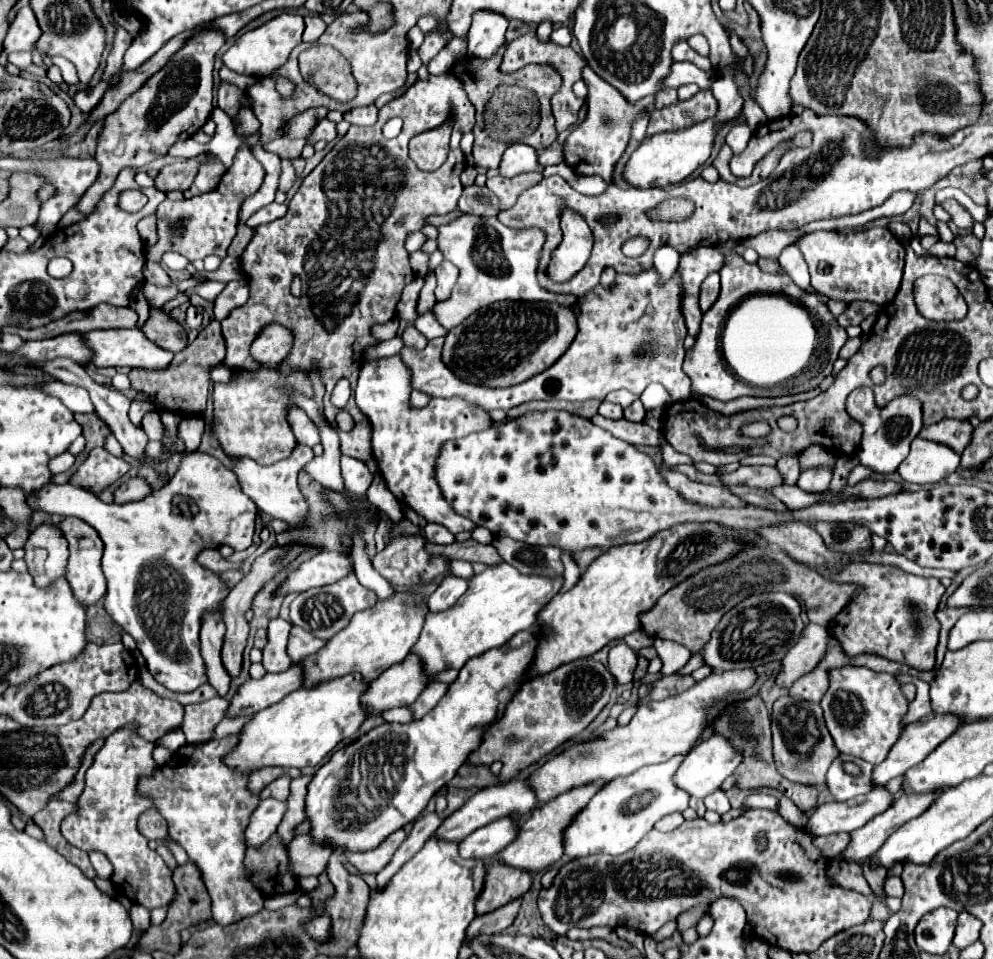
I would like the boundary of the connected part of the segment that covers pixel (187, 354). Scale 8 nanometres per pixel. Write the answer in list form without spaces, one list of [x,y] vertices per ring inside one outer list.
[[[212,320],[206,328],[200,330],[198,338],[188,344],[182,352],[178,352],[174,356],[174,362],[168,370],[162,372],[140,372],[140,370],[132,370],[130,374],[130,388],[134,392],[144,394],[154,408],[162,408],[162,410],[170,410],[176,412],[184,418],[192,418],[192,416],[200,416],[204,418],[204,410],[206,410],[206,400],[208,400],[208,388],[212,386],[210,380],[210,368],[220,366],[224,362],[224,338],[222,338],[222,328],[218,320]]]

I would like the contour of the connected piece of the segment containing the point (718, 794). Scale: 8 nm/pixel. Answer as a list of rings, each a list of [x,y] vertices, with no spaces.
[[[716,790],[712,796],[708,796],[704,800],[704,804],[706,804],[708,810],[714,810],[718,814],[726,814],[730,810],[730,802],[728,802],[728,798],[726,798],[726,794],[722,790]]]

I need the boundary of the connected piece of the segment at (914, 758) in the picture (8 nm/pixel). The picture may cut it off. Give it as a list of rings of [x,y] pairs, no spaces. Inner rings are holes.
[[[928,714],[926,718],[920,718],[918,722],[914,724],[908,724],[900,738],[896,740],[896,746],[892,746],[892,750],[888,752],[888,758],[880,764],[880,766],[874,766],[874,772],[872,772],[872,788],[876,786],[886,786],[892,778],[896,776],[904,776],[906,770],[918,762],[922,762],[940,742],[944,742],[956,728],[958,728],[958,718],[952,716],[952,714]]]

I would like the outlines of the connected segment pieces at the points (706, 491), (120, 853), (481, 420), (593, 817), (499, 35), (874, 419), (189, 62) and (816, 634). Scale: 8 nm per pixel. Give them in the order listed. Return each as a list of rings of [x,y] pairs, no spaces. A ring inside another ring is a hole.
[[[660,470],[660,472],[672,488],[680,490],[682,496],[692,502],[702,502],[708,506],[748,506],[748,502],[744,498],[740,498],[738,494],[730,492],[730,488],[694,482],[688,476],[684,476],[682,472],[672,472],[672,470],[668,470],[668,472]]]
[[[130,722],[128,726],[122,726],[120,730],[110,734],[104,746],[96,752],[92,766],[86,770],[86,788],[78,800],[80,810],[62,822],[64,838],[72,846],[86,852],[104,852],[114,866],[112,882],[116,884],[116,888],[124,890],[128,896],[132,896],[132,900],[138,900],[148,910],[166,906],[174,898],[172,872],[168,870],[164,860],[148,848],[148,840],[136,828],[138,816],[144,810],[152,808],[152,800],[136,790],[140,778],[148,778],[148,774],[156,770],[152,750],[154,744],[136,734],[136,722]],[[136,880],[138,896],[136,892],[132,894],[130,888],[130,884],[134,884]]]
[[[400,356],[368,362],[360,368],[356,386],[356,404],[372,424],[372,450],[380,474],[386,480],[388,490],[398,498],[398,501],[414,508],[426,522],[442,524],[452,534],[458,534],[462,530],[472,530],[476,524],[456,514],[452,506],[444,500],[434,478],[434,460],[442,442],[468,436],[470,432],[486,430],[492,420],[482,408],[468,404],[460,398],[452,400],[432,398],[430,404],[422,410],[412,410],[408,406],[408,398],[410,398],[410,370],[404,366]]]
[[[674,756],[664,764],[652,764],[636,770],[628,778],[614,778],[588,802],[576,820],[564,830],[564,856],[582,858],[592,854],[618,856],[634,848],[654,824],[672,812],[684,812],[688,808],[688,794],[672,784],[672,774],[680,766],[684,756]]]
[[[476,12],[468,32],[468,54],[474,58],[492,58],[506,44],[508,20],[496,12]]]
[[[860,388],[860,390],[854,390],[852,396],[848,396],[846,410],[848,410],[848,416],[854,422],[860,422],[860,426],[864,430],[862,442],[860,442],[860,448],[858,448],[860,464],[864,464],[874,474],[880,474],[880,476],[888,476],[888,474],[896,472],[900,462],[908,456],[910,442],[914,440],[914,436],[918,436],[918,432],[922,428],[922,406],[920,406],[920,402],[912,396],[898,396],[888,406],[880,408],[874,402],[872,390]]]
[[[206,30],[196,34],[160,72],[148,78],[136,94],[128,96],[116,112],[104,118],[104,130],[96,148],[100,174],[78,202],[80,212],[92,212],[96,208],[96,202],[100,202],[100,198],[112,188],[122,168],[150,164],[152,160],[164,156],[174,142],[192,138],[204,126],[212,110],[214,58],[222,44],[224,34],[220,32]]]
[[[806,624],[796,646],[784,656],[776,676],[776,686],[790,688],[796,678],[812,672],[828,650],[828,630],[820,624]]]

